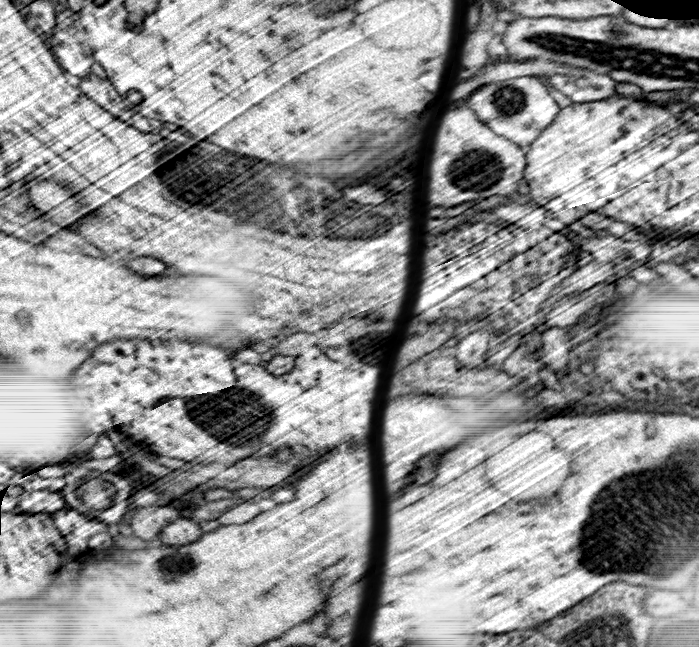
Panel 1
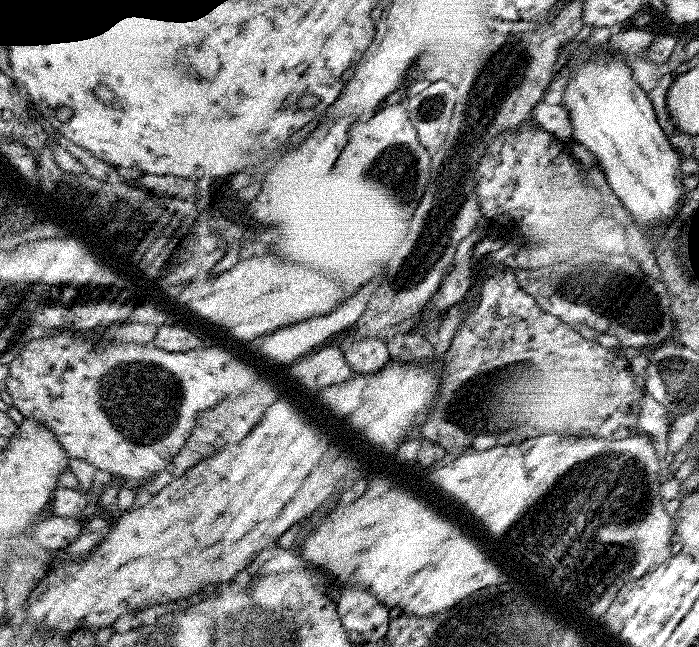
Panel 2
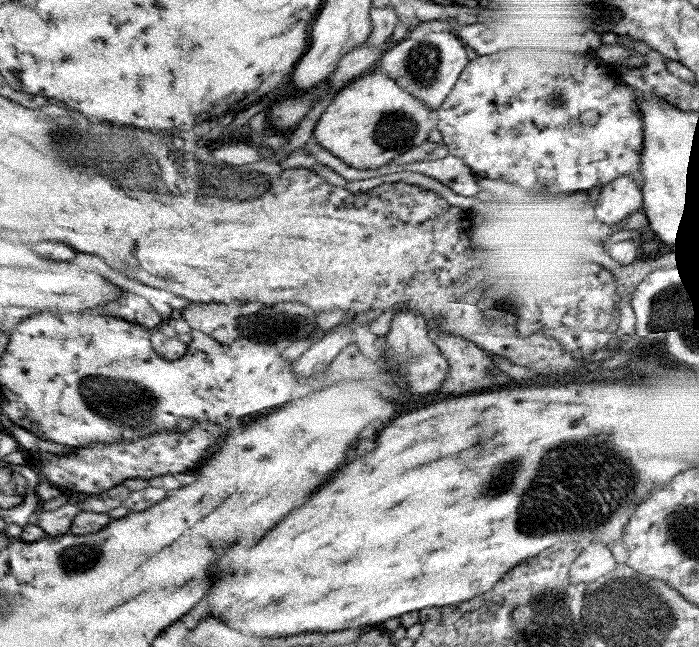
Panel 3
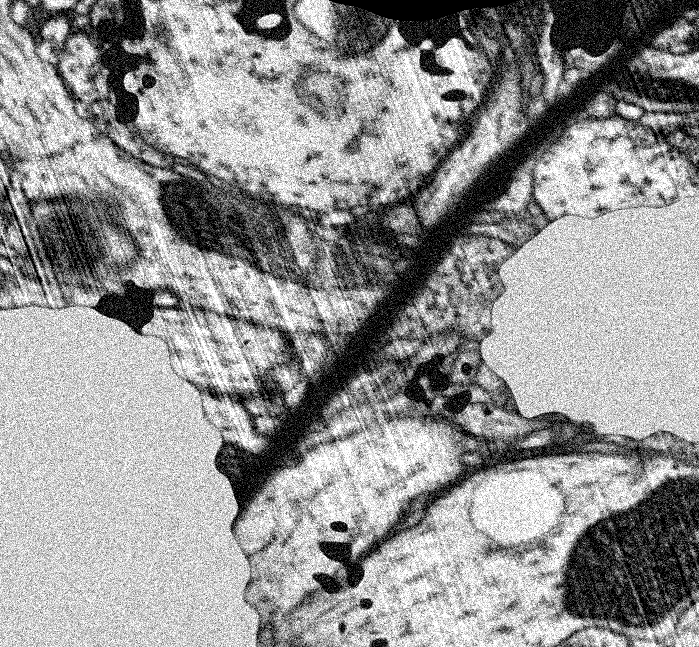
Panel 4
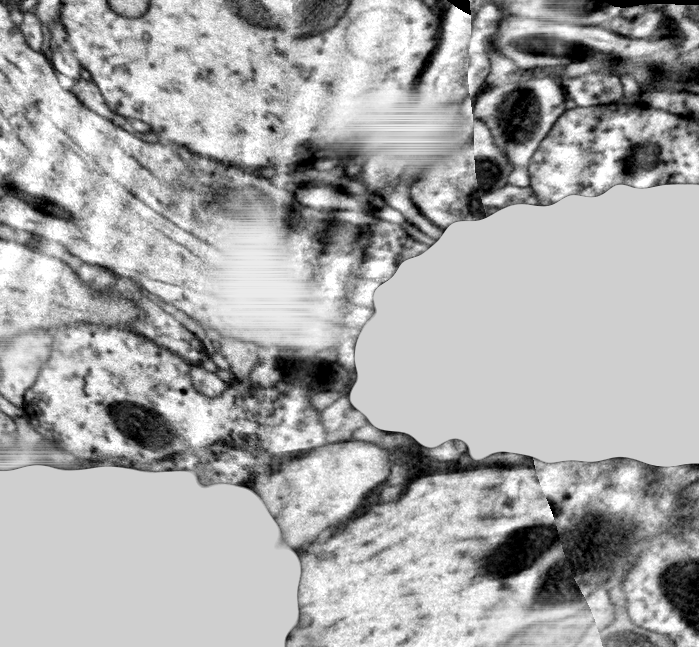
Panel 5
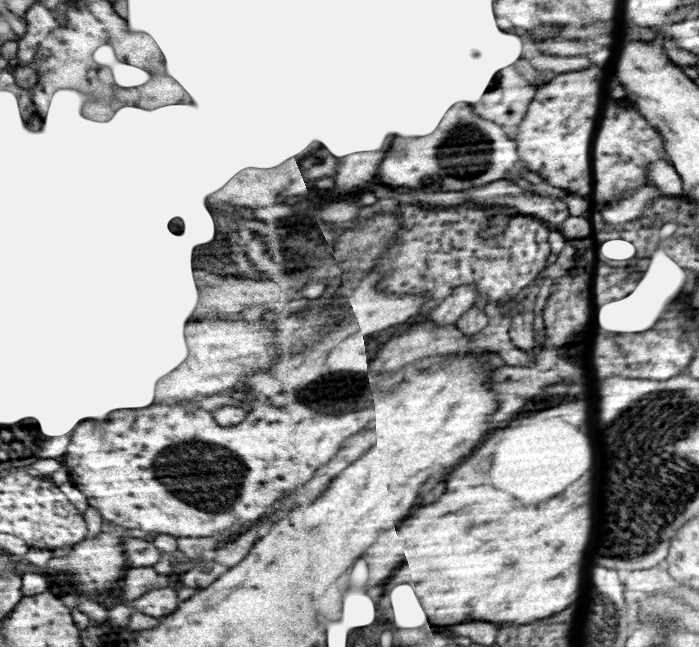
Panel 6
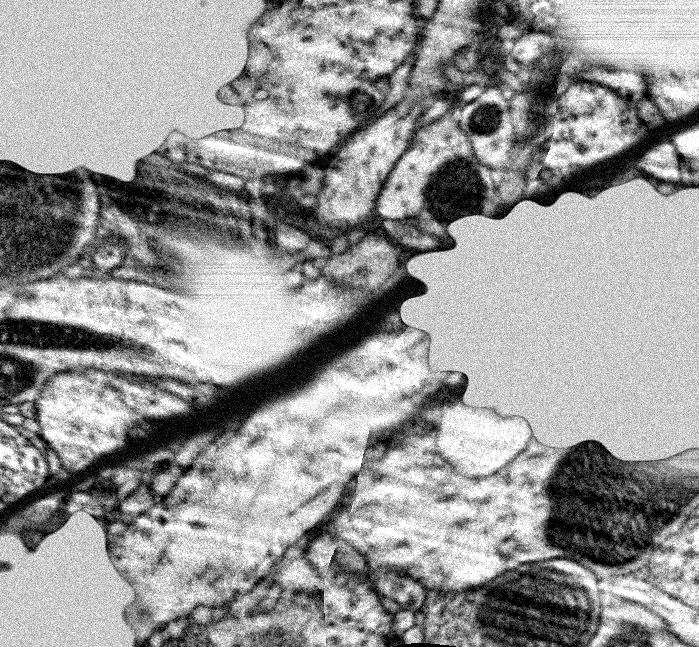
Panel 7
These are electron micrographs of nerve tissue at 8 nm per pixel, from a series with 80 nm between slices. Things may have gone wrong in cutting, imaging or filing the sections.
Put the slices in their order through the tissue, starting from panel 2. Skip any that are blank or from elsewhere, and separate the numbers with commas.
2, 7, 6, 4, 1, 3, 5

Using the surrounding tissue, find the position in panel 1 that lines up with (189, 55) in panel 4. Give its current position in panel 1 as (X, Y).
(169, 19)

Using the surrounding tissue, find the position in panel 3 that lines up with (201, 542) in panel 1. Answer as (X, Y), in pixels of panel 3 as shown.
(106, 530)

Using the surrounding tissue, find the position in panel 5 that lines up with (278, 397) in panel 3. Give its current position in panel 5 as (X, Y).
(308, 442)

